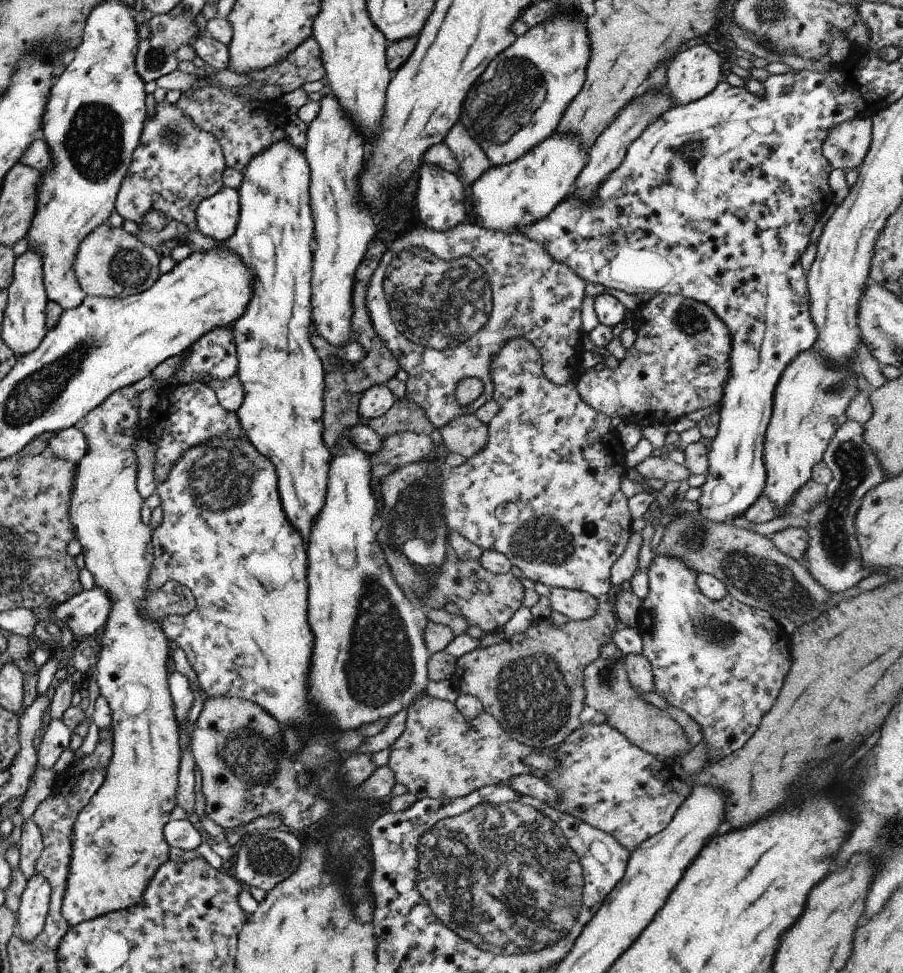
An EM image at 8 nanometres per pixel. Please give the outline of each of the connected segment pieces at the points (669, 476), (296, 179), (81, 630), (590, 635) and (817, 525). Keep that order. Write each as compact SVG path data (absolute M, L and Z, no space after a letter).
M664 455L659 457L645 457L634 468L643 478L663 480L663 482L680 482L690 477L688 468L683 464L677 464Z
M285 138L254 154L241 173L242 181L236 190L238 221L233 234L219 243L194 228L185 234L183 242L192 251L206 251L211 247L229 249L241 258L251 273L252 292L249 302L243 314L231 324L236 348L236 375L244 392L241 406L234 413L243 437L274 466L276 489L284 518L303 540L307 540L324 503L331 459L322 439L324 372L320 358L307 338L307 326L311 320L309 276L314 236L312 212L308 206L310 172L303 151Z
M100 587L79 591L54 606L50 613L58 624L65 625L73 637L97 636L109 612L110 600Z
M605 597L599 600L595 614L590 619L555 625L549 618L537 618L526 632L485 648L477 647L456 659L457 668L453 674L457 678L457 690L459 694L477 698L483 712L492 715L513 740L535 750L551 750L580 726L579 712L584 706L583 671L587 664L600 656L599 648L611 642L611 633L615 628L614 615L612 598Z
M846 420L837 427L825 452L822 452L821 460L830 470L832 477L826 484L822 499L804 516L807 521L805 530L808 539L801 564L811 578L831 594L841 590L848 593L872 572L862 561L854 518L864 494L877 488L880 482L885 480L885 474L870 446L864 441L863 431L864 427L857 421Z

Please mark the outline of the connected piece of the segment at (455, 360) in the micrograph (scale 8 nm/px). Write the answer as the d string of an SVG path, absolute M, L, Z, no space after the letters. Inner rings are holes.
M468 219L444 231L434 231L425 226L422 228L417 227L393 240L391 246L386 247L385 252L383 252L377 263L377 268L375 268L373 274L369 277L364 296L364 305L367 309L373 330L375 330L377 336L383 341L385 348L395 357L400 370L403 370L403 372L407 374L407 380L404 382L406 390L403 398L420 406L436 431L455 417L464 414L470 415L482 404L492 400L490 362L492 361L492 356L508 340L521 337L529 341L535 347L535 350L538 350L540 359L542 360L543 376L549 380L549 382L562 385L563 383L573 381L575 384L576 380L579 378L576 374L578 370L581 369L578 355L583 349L579 342L582 332L579 309L581 300L585 297L584 288L586 285L587 283L581 280L572 270L569 270L565 265L551 260L551 257L545 252L544 247L525 238L519 231L506 233L503 231L486 229L478 222ZM469 376L475 376L481 380L483 390L477 399L465 406L461 406L455 401L453 392L455 392L455 385L457 382Z

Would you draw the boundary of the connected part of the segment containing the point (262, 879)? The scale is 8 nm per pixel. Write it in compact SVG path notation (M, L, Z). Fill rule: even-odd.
M282 827L243 834L237 856L233 857L233 876L244 888L255 887L267 892L289 874L293 874L300 861L300 846L295 834Z

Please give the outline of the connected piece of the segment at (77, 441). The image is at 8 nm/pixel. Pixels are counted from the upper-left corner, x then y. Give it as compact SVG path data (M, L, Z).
M69 427L57 431L47 441L47 450L49 454L58 459L76 463L82 454L85 454L86 440L80 430L75 427Z

